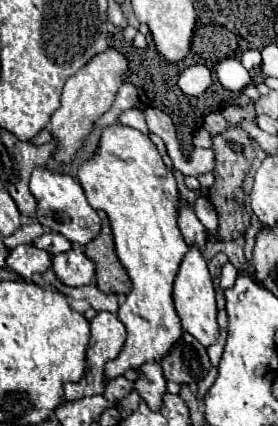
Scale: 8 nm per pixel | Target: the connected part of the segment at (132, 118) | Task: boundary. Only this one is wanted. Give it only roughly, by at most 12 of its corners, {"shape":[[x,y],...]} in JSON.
{"shape":[[137,107],[121,113],[119,123],[149,135],[145,113]]}

